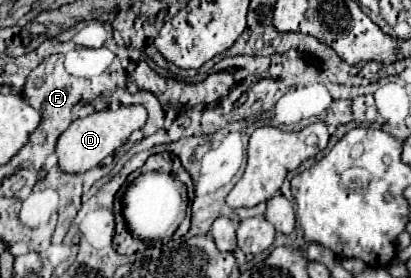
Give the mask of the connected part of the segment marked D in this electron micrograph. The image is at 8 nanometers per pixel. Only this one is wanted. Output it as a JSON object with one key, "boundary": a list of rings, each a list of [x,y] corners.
{"boundary":[[[119,106],[119,108],[107,108],[95,114],[89,114],[85,118],[75,120],[57,140],[57,156],[59,156],[59,168],[69,174],[83,174],[95,166],[99,166],[109,154],[113,154],[119,146],[123,146],[131,132],[141,130],[147,122],[147,112],[143,106]]]}

